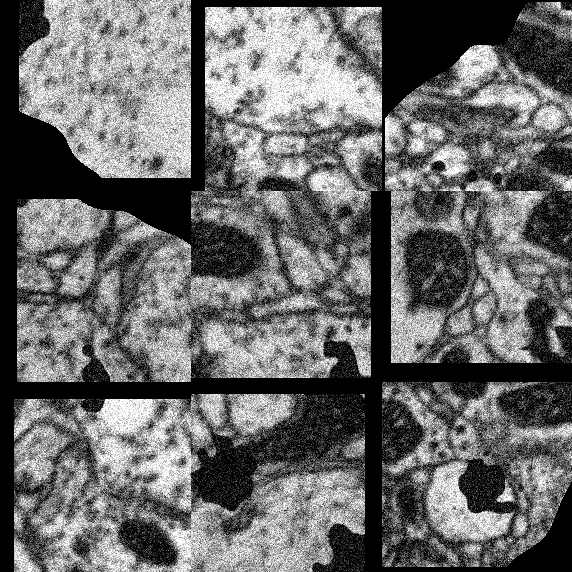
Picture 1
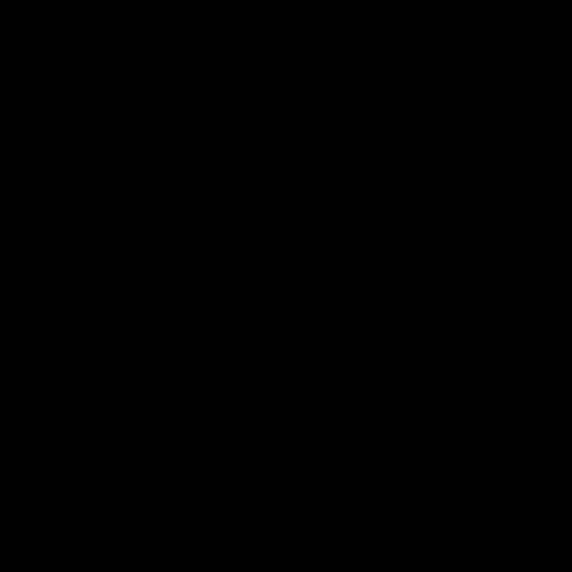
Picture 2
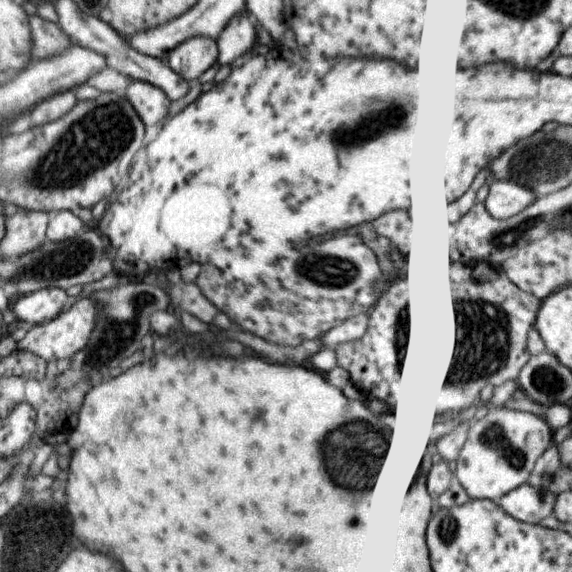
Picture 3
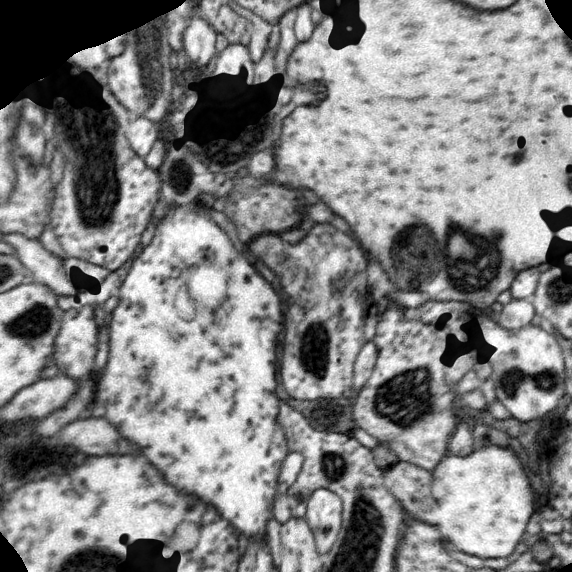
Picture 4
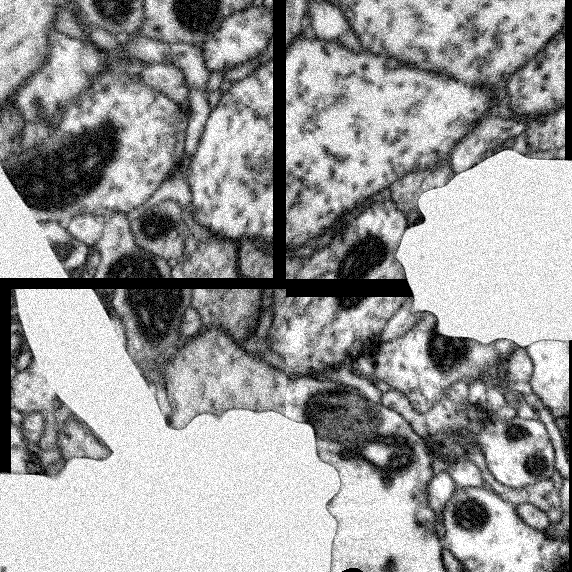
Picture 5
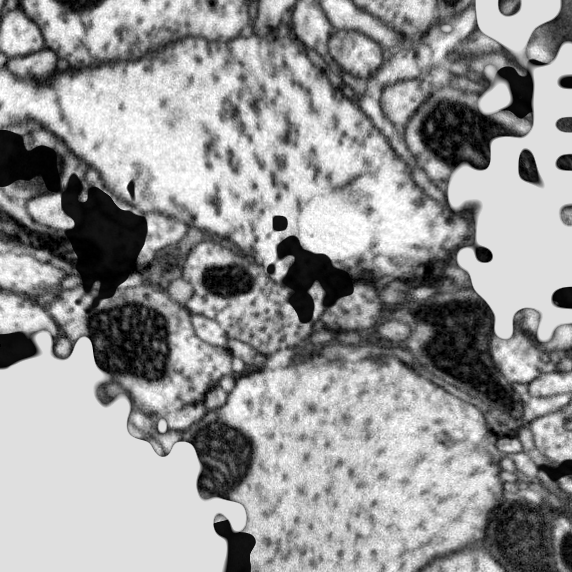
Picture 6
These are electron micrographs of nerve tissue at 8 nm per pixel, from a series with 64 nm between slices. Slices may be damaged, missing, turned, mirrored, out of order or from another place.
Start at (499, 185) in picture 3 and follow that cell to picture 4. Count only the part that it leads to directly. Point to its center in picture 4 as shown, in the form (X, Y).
(323, 510)

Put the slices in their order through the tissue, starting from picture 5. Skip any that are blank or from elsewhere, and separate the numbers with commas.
5, 4, 1, 6, 3

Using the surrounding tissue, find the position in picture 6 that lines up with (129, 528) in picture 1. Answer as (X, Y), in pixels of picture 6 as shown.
(248, 288)

